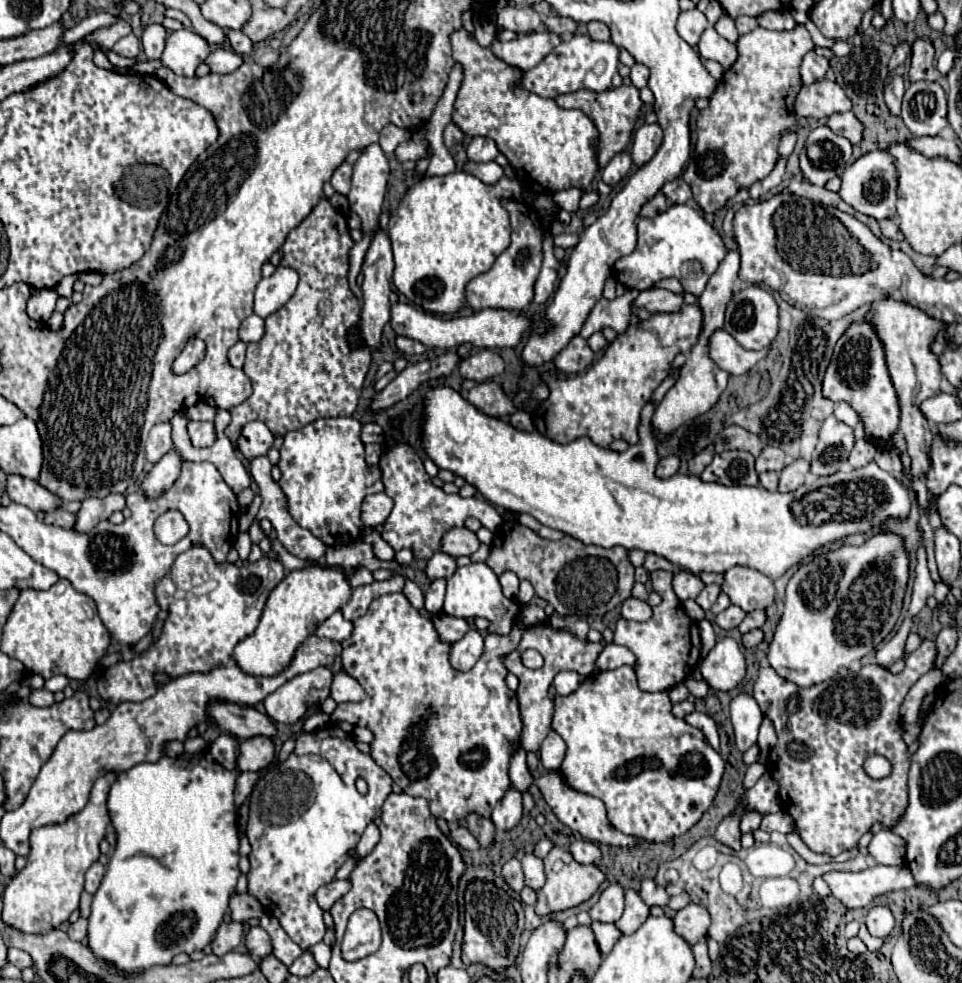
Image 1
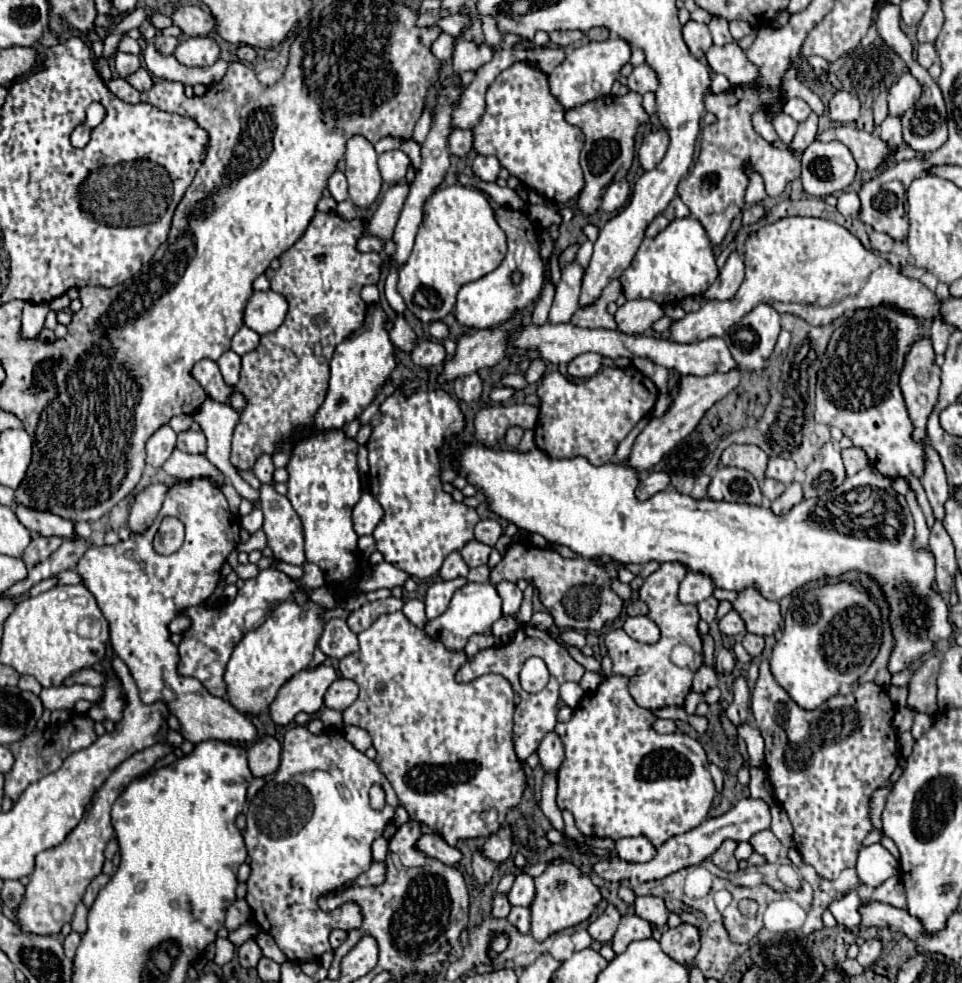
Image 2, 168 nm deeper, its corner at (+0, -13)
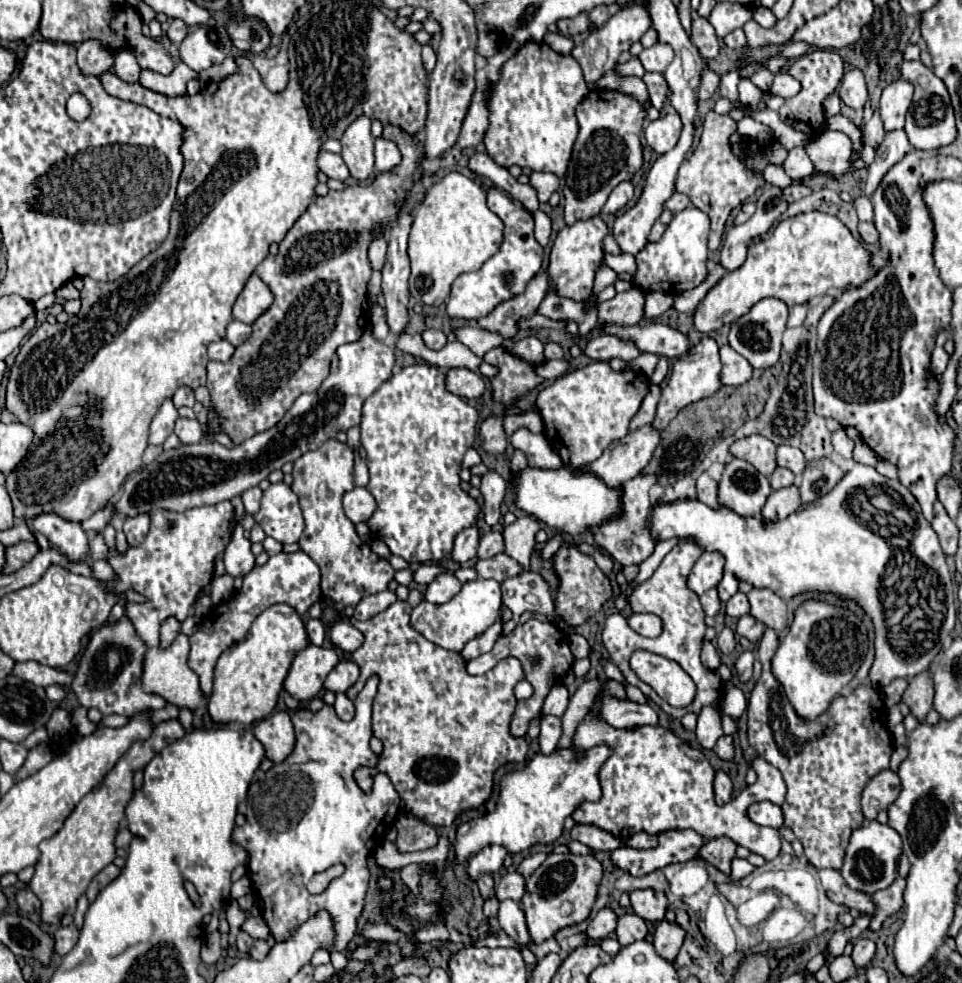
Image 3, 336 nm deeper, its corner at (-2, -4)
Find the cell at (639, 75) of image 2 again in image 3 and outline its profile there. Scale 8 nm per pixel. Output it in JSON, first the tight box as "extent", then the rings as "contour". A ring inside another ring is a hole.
{"extent":[638,43,674,73],"contour":[[[654,43],[652,47],[644,49],[638,57],[640,57],[646,71],[660,71],[662,73],[672,63],[674,51],[666,43]]]}

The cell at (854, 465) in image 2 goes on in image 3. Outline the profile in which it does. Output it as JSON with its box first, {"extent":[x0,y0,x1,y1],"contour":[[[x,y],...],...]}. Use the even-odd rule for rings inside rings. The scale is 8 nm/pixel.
{"extent":[832,429,854,459],"contour":[[[838,429],[832,433],[832,445],[834,445],[834,451],[840,453],[842,457],[850,459],[852,457],[852,449],[854,449],[854,441],[848,439],[846,431],[844,429]]]}

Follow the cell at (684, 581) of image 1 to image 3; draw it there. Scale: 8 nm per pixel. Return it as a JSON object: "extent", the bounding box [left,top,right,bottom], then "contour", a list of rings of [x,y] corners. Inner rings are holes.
{"extent":[688,551,724,595],"contour":[[[704,551],[702,557],[696,561],[696,565],[690,571],[688,587],[694,593],[702,595],[704,591],[708,591],[720,583],[722,573],[724,573],[724,557],[716,551],[714,553]]]}

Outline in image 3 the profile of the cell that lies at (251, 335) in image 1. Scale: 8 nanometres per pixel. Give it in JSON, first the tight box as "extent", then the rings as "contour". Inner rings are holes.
{"extent":[224,319,252,347],"contour":[[[234,319],[234,321],[230,321],[230,325],[226,327],[226,335],[224,335],[224,339],[230,341],[234,347],[238,347],[240,343],[244,343],[244,341],[248,339],[250,333],[252,333],[252,327],[250,327],[250,325],[246,325],[246,323]]]}

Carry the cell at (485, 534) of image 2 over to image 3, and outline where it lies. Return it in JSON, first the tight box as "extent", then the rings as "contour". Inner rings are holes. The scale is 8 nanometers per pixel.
{"extent":[480,471,506,525],"contour":[[[488,471],[482,477],[480,491],[484,493],[484,519],[488,525],[494,525],[500,519],[500,503],[506,493],[506,481],[496,471]]]}

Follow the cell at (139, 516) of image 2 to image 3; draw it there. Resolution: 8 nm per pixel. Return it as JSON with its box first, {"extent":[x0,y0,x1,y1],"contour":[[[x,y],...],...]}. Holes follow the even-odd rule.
{"extent":[124,515,150,547],"contour":[[[138,515],[132,519],[126,519],[124,523],[124,535],[130,547],[138,547],[140,543],[144,543],[144,537],[148,533],[150,527],[150,517],[148,515]]]}

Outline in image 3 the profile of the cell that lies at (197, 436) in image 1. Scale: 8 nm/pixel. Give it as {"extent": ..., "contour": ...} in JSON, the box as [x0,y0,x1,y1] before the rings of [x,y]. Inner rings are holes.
{"extent":[174,417,202,443],"contour":[[[178,417],[174,433],[182,443],[200,443],[202,441],[202,429],[196,419],[182,419]]]}

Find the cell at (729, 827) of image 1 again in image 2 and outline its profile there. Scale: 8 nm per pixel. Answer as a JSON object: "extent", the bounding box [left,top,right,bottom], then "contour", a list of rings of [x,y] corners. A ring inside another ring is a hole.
{"extent":[712,840,738,872],"contour":[[[724,840],[722,846],[712,854],[712,862],[726,870],[726,872],[734,872],[738,870],[738,860],[734,856],[734,850],[736,850],[736,842],[734,840]]]}

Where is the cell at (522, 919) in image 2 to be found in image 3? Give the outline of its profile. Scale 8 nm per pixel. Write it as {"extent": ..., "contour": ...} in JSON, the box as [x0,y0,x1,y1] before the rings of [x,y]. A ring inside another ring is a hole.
{"extent":[498,901,536,967],"contour":[[[502,901],[500,909],[498,909],[498,923],[500,929],[516,941],[516,945],[520,947],[520,953],[524,957],[524,963],[528,967],[536,965],[536,955],[530,951],[530,935],[526,929],[526,919],[524,919],[524,911],[520,907],[518,901]]]}

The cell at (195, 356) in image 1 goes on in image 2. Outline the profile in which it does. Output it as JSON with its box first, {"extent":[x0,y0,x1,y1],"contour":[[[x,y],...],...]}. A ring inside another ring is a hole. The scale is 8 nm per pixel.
{"extent":[192,212,382,470],"contour":[[[316,212],[310,226],[302,234],[302,238],[280,256],[280,268],[266,270],[266,276],[270,278],[270,288],[274,292],[280,292],[288,300],[288,316],[284,324],[260,338],[260,346],[248,354],[242,356],[242,372],[240,382],[236,386],[228,386],[222,380],[222,374],[218,370],[218,364],[214,360],[200,360],[192,368],[192,376],[202,384],[206,394],[216,402],[228,402],[228,394],[232,390],[240,390],[248,402],[248,406],[240,412],[240,422],[234,428],[232,434],[232,458],[230,462],[238,470],[252,470],[254,460],[260,454],[274,454],[278,448],[286,442],[294,444],[300,434],[314,432],[316,422],[314,416],[318,408],[326,400],[328,392],[328,380],[330,380],[330,360],[334,354],[334,348],[350,336],[354,330],[358,330],[364,322],[366,304],[360,298],[362,286],[378,284],[382,258],[380,254],[362,254],[356,250],[356,242],[362,234],[364,226],[362,220],[342,220],[334,212]]]}

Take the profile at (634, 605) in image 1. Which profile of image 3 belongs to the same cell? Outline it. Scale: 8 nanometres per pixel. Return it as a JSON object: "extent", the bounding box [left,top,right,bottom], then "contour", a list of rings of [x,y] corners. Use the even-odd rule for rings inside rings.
{"extent":[628,613,662,637],"contour":[[[632,613],[628,625],[644,637],[658,637],[662,633],[662,619],[652,613],[640,613],[640,615]]]}

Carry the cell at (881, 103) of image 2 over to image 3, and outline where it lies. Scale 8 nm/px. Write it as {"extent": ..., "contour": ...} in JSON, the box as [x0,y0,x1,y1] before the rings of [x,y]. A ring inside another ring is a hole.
{"extent":[862,111,884,149],"contour":[[[876,111],[874,117],[866,123],[866,127],[864,127],[862,133],[864,133],[864,143],[866,143],[866,145],[870,145],[870,147],[874,147],[874,149],[880,147],[880,143],[882,143],[882,139],[884,139],[884,129],[882,129],[882,121],[880,121],[878,111]]]}

